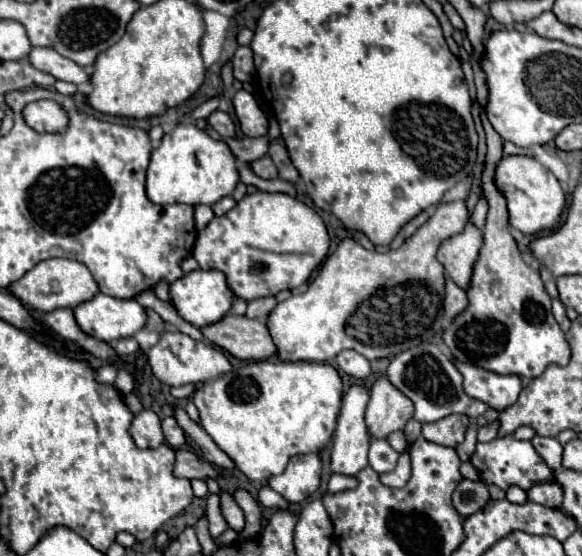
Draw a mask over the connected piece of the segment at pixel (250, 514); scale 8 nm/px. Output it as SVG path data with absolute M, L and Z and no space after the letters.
M235 489L233 499L245 513L245 523L249 527L249 533L245 533L245 539L257 537L261 533L261 517L263 517L257 497L251 495L247 489Z

